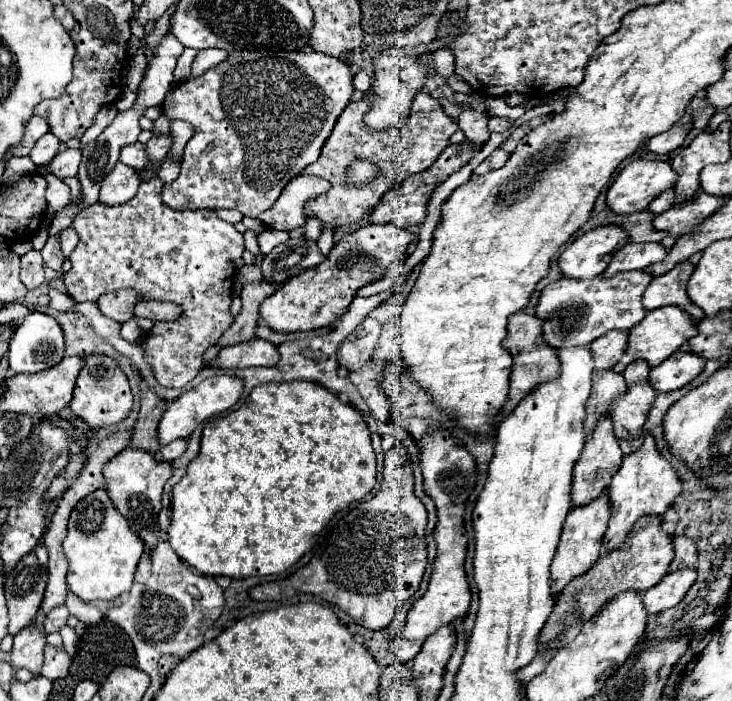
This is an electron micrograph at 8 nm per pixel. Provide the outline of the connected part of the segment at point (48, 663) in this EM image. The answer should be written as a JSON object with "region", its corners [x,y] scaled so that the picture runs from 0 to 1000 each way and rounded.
{"region":[[[63,920],[60,926],[60,946],[56,963],[70,971],[86,969],[92,963],[92,954],[97,949],[97,937],[86,923],[72,923]]]}

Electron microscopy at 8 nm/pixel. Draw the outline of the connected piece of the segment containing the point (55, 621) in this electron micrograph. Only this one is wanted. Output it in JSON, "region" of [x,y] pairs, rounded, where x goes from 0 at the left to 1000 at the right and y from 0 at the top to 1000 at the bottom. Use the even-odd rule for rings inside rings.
{"region":[[[89,863],[75,866],[72,872],[67,872],[67,877],[61,877],[61,889],[59,889],[61,900],[64,900],[64,903],[81,900],[81,897],[92,889],[92,880],[94,880],[94,872],[92,872]]]}

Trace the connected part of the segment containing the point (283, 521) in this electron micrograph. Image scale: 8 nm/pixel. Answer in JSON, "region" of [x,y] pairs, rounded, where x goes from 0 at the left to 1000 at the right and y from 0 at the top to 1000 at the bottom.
{"region":[[[425,544],[354,549],[327,583],[321,583],[305,595],[294,595],[280,606],[272,649],[258,660],[255,678],[236,695],[234,749],[228,755],[231,775],[250,800],[255,800],[272,817],[286,820],[286,823],[307,820],[316,826],[335,826],[335,823],[351,823],[351,820],[381,820],[381,817],[389,817],[398,806],[403,806],[414,795],[414,789],[419,789],[430,777],[433,763],[441,757],[441,752],[452,743],[452,738],[460,729],[477,723],[482,715],[490,715],[501,703],[507,703],[507,698],[512,692],[512,678],[515,678],[512,646],[507,638],[504,612],[501,612],[496,592],[482,578],[466,575],[458,561],[452,561],[444,552],[425,546]]]}

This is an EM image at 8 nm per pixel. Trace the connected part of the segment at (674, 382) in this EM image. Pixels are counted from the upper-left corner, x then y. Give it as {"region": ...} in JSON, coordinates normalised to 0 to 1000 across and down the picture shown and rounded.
{"region":[[[925,501],[914,512],[908,512],[903,521],[889,526],[887,546],[898,558],[922,558],[944,546],[963,524],[963,512],[958,512],[949,504],[933,504]]]}

